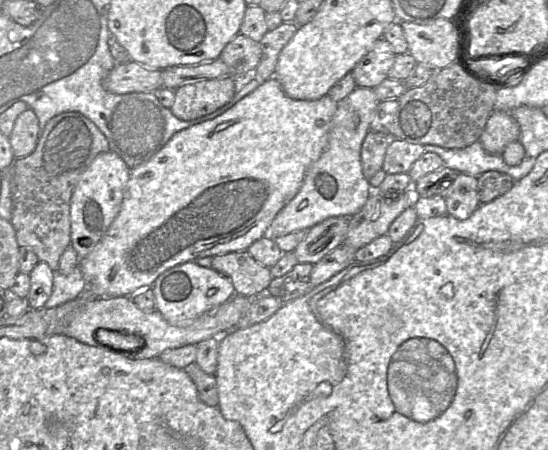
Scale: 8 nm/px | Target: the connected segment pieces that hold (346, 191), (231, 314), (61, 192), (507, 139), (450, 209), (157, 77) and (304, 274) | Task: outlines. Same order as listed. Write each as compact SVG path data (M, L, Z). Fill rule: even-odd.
M356 87L337 103L326 150L308 168L299 192L276 215L264 237L275 239L294 231L309 230L330 217L353 216L365 205L371 195L371 185L362 171L361 147L379 103L374 90L363 87Z
M233 295L225 303L211 309L187 325L173 325L169 323L157 310L144 311L134 302L132 297L118 296L110 298L97 298L79 309L67 323L63 333L78 341L90 344L90 338L97 342L97 336L106 339L107 335L123 335L125 338L133 338L131 350L119 349L119 354L130 359L152 359L158 358L162 352L171 348L178 348L188 344L220 337L223 332L230 330L238 322L244 311L247 309L251 297Z
M67 111L51 118L45 125L42 135L38 141L36 149L26 157L15 159L12 167L12 218L11 223L16 232L16 238L19 246L31 247L41 262L46 262L52 270L59 267L60 258L66 248L71 244L71 225L70 225L70 202L72 193L86 168L93 159L100 153L109 151L109 143L100 129L86 116L80 112Z
M493 110L478 141L486 152L502 154L508 144L519 139L519 134L519 125L509 112Z
M458 173L441 195L446 202L447 214L459 220L471 217L481 204L477 177L464 173Z
M131 60L116 64L103 79L102 85L115 94L153 92L162 87L161 72Z
M298 262L285 275L272 279L267 288L268 294L279 298L283 303L305 295L312 289L310 285L312 269L313 264Z

